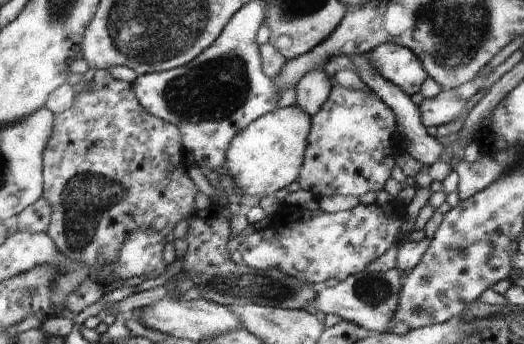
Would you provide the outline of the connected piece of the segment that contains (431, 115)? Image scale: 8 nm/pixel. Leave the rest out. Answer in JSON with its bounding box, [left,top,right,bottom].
[418,89,467,127]

